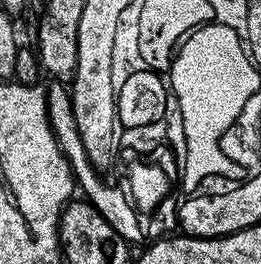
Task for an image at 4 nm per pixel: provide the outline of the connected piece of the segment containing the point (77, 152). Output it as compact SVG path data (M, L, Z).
M52 81L49 86L44 89L44 98L46 99L46 111L50 119L50 127L54 131L54 139L60 150L66 155L68 166L72 169L72 175L79 192L80 189L84 192L81 194L92 202L93 207L102 215L102 219L106 219L106 223L110 223L110 227L114 227L114 231L118 231L118 235L122 235L122 239L133 246L140 244L143 246L145 243L161 240L169 231L175 230L178 221L172 215L159 216L154 219L138 219L136 211L130 207L130 199L122 196L121 186L119 184L107 185L100 178L103 176L90 163L90 159L82 147L82 138L78 136L78 123L74 123L74 107L72 106L69 86L63 81Z

